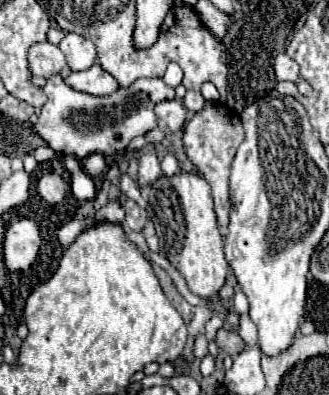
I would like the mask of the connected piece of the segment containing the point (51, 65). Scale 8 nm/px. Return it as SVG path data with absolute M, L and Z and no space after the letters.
M43 41L43 43L31 47L29 65L31 65L33 75L45 77L45 79L67 71L67 63L65 63L61 49L57 45L51 45L49 41Z

